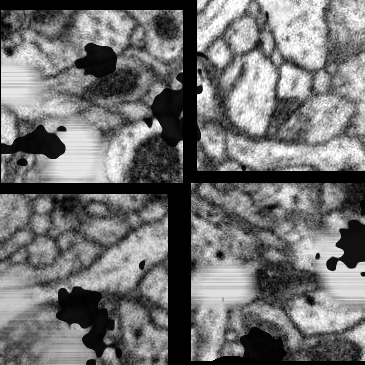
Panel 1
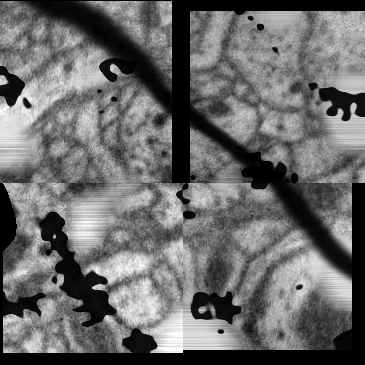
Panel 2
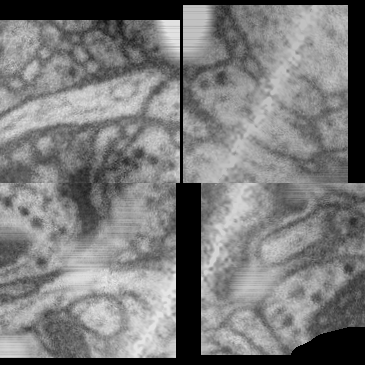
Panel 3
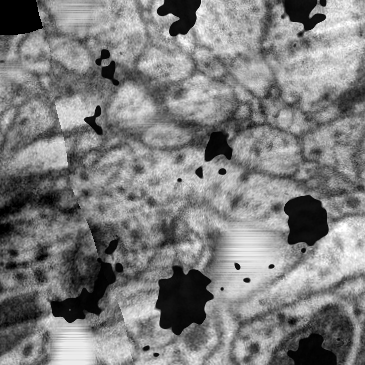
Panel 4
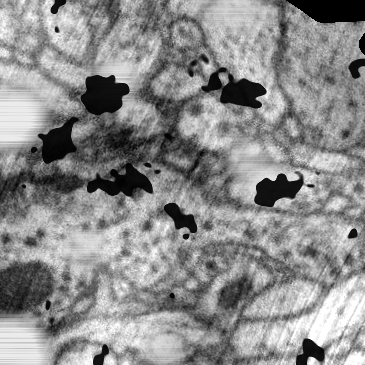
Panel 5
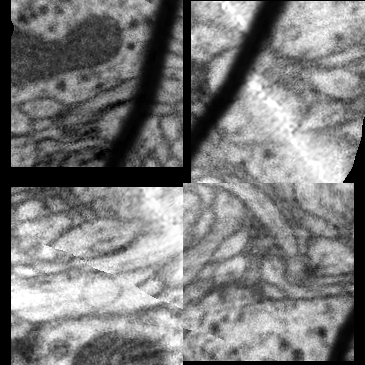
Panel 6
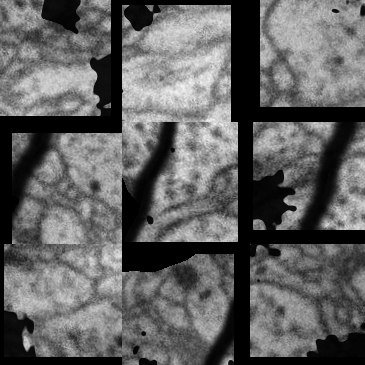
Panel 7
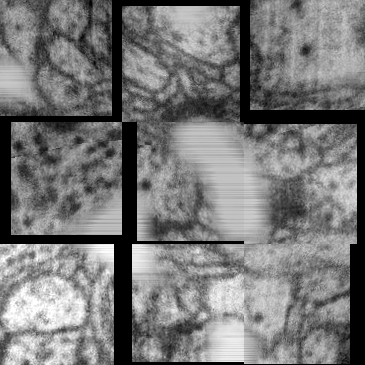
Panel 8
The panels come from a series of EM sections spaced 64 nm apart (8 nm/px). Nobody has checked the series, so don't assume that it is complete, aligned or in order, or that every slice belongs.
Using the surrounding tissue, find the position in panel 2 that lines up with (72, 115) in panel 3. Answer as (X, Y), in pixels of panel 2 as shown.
(78, 85)

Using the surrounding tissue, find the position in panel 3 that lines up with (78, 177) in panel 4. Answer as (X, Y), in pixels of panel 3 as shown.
(98, 171)

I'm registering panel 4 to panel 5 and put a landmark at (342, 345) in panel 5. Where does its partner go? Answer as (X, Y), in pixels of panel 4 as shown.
(348, 289)

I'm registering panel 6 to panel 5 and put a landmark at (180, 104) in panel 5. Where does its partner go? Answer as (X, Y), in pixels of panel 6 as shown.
(214, 63)

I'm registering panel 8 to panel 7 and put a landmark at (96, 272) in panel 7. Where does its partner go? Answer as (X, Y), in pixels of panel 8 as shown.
(324, 137)

